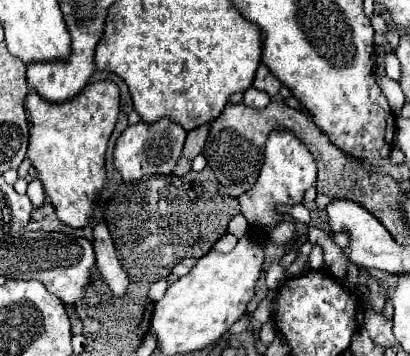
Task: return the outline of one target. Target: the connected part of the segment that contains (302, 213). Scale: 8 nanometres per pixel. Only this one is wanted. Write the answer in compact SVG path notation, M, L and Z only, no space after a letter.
M302 203L294 206L283 206L279 209L279 212L282 214L287 214L308 225L310 224L310 213Z

